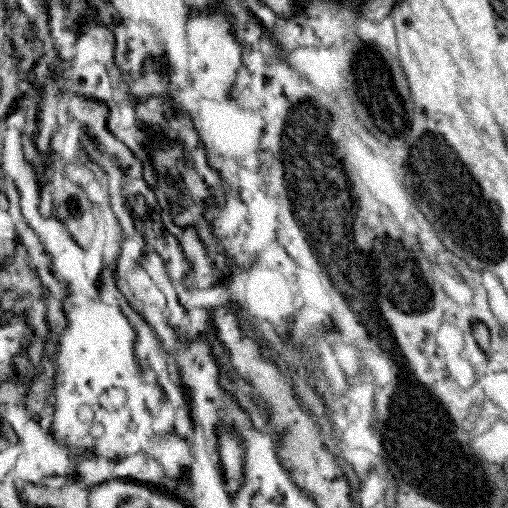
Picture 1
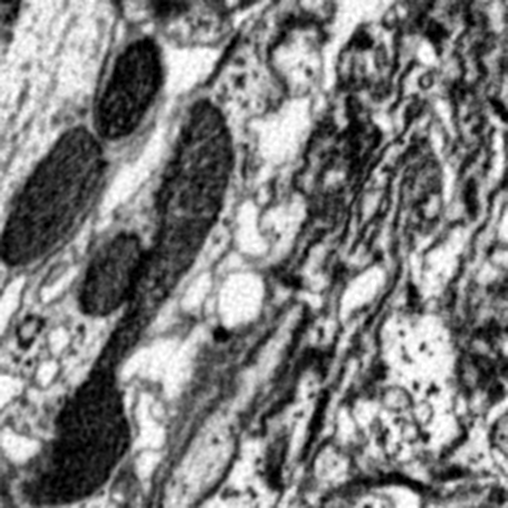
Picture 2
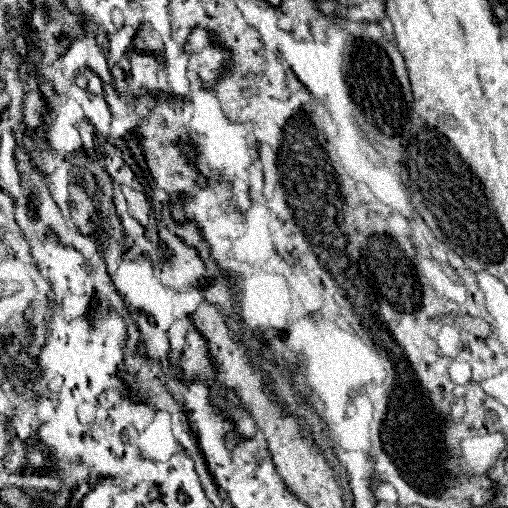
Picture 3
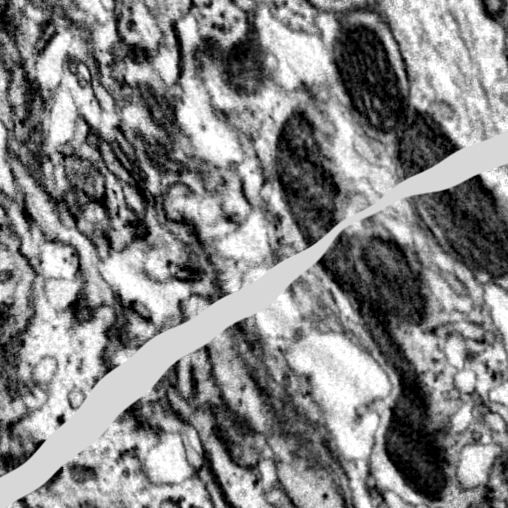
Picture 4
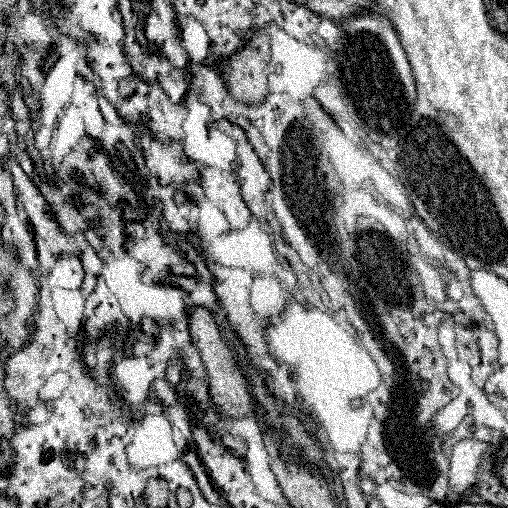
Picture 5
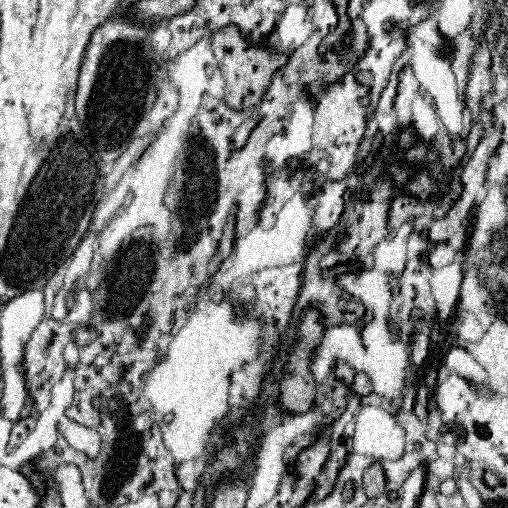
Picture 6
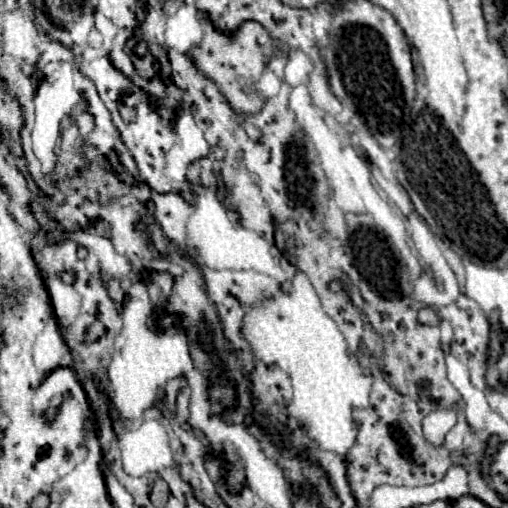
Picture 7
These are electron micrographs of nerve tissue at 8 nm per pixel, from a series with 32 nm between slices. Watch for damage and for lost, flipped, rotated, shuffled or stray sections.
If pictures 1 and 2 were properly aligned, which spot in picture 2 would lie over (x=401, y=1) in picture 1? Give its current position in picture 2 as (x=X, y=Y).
(x=106, y=1)

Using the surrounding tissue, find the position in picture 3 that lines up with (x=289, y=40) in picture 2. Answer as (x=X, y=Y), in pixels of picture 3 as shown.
(x=218, y=40)

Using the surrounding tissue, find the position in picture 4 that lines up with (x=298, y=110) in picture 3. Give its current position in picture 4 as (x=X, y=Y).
(x=296, y=107)

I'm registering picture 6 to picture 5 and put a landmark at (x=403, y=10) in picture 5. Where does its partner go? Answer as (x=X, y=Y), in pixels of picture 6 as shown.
(x=79, y=27)

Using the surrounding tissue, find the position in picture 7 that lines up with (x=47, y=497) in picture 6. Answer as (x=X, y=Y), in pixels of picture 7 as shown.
(x=484, y=474)

